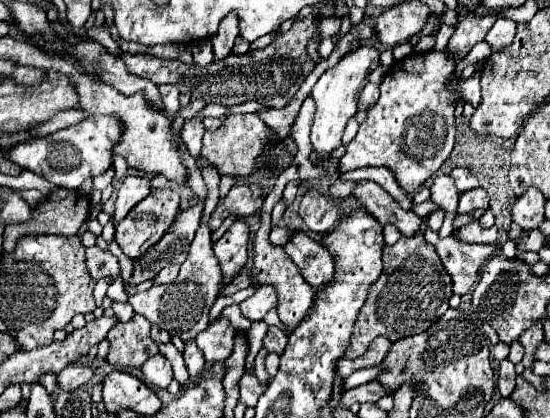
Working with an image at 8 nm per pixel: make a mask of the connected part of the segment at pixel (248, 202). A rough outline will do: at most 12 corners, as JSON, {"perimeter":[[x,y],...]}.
{"perimeter":[[254,184],[232,186],[210,218],[216,230],[230,214],[240,218],[262,208],[264,192]]}

